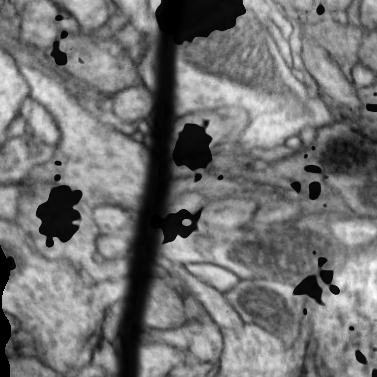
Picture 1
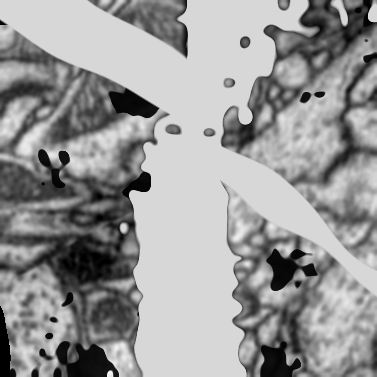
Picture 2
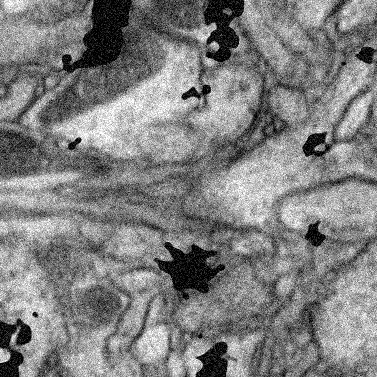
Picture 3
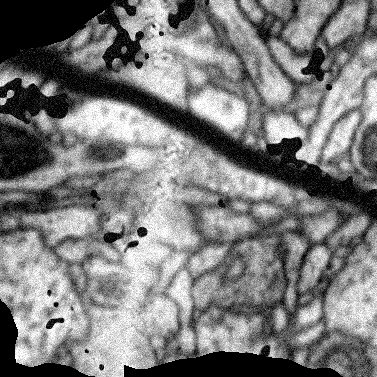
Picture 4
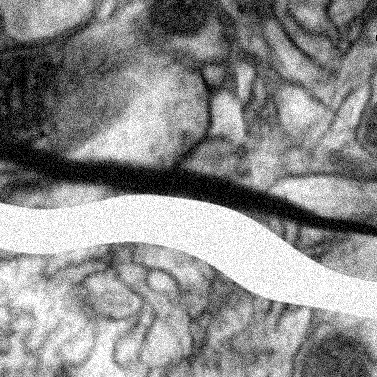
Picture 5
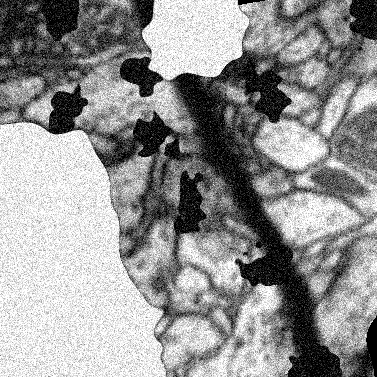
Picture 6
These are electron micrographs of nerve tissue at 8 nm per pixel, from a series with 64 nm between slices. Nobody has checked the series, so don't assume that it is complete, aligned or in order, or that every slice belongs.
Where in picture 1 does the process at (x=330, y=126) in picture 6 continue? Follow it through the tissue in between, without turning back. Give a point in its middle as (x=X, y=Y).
(x=44, y=125)

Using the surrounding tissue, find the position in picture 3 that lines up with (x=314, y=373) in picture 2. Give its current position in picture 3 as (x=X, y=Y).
(x=330, y=363)

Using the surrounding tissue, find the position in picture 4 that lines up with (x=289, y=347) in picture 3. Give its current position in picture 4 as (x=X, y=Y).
(x=297, y=325)

